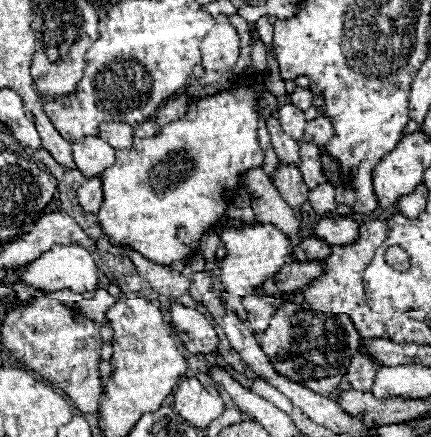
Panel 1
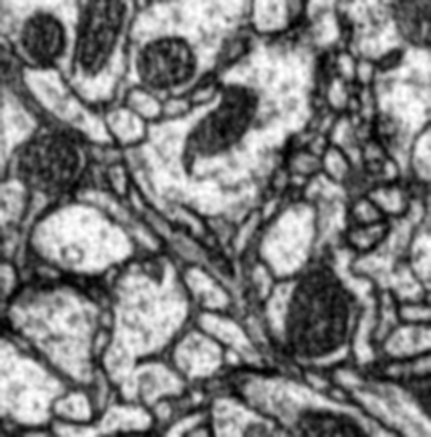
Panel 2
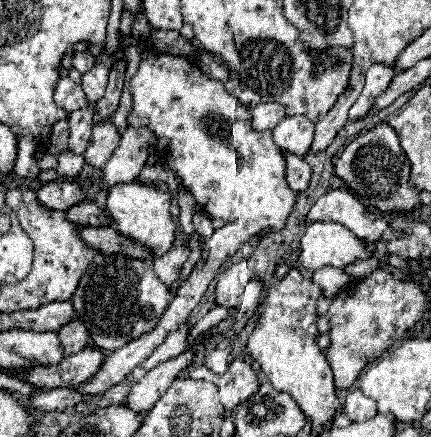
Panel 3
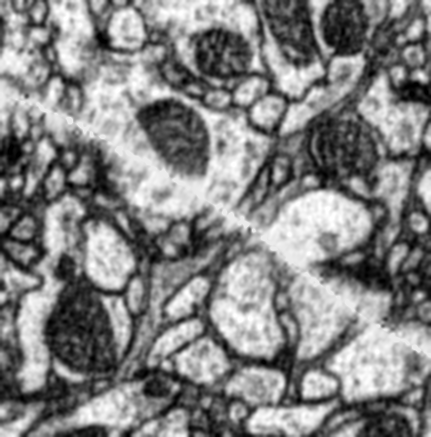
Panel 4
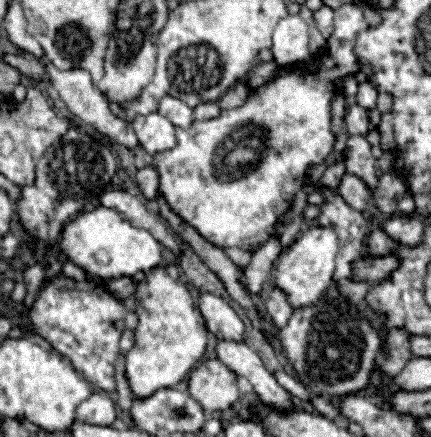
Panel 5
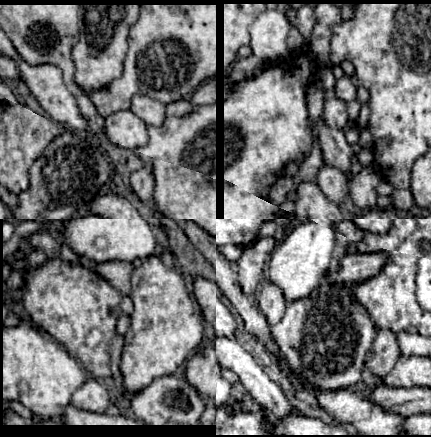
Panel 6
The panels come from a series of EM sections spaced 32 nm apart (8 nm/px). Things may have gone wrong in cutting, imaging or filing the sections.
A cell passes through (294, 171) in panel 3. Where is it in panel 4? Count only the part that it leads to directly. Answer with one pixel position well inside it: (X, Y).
(280, 165)

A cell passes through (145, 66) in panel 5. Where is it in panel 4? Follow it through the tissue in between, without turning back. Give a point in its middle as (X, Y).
(290, 57)

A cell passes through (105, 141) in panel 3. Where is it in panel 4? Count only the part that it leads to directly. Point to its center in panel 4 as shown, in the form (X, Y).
(53, 186)

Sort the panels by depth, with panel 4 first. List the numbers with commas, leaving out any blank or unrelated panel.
4, 2, 5, 6, 1, 3

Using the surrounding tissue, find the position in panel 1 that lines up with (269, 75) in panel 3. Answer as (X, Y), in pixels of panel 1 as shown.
(115, 95)

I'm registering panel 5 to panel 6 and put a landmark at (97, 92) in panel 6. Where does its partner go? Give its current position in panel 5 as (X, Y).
(127, 96)

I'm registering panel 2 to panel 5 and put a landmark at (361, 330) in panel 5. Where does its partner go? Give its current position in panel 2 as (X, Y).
(344, 299)

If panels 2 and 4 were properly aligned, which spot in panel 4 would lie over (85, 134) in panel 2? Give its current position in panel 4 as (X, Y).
(308, 121)

